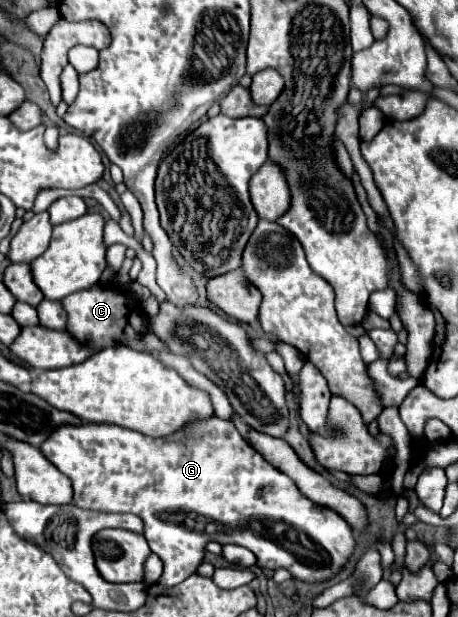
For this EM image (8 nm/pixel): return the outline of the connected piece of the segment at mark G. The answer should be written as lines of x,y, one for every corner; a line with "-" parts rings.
217,416
209,418
209,422
195,422
193,426
187,426
181,434
173,436
171,440
169,438
151,438
151,436
145,436
141,432
131,432
131,430
115,426
115,424
95,424
95,422
63,424
57,430
53,430
49,434
49,438
39,448
45,454
45,458
49,462
53,462
71,480
71,484
73,484
73,504
75,506
79,506
83,510
99,510
99,512
131,512
131,514
137,514
143,520
143,536
147,538
149,548
161,558
161,562
165,566
163,576
159,578
159,584
163,584
163,586
175,586
175,584
183,582
187,576
191,576
197,570
197,558
203,558
205,546
209,542
245,546
257,556
257,566
259,568
269,568
269,570
287,568
293,574
293,578
305,580
305,582
323,582
323,580
329,580
331,576
335,576
339,572
339,568
347,562
347,558
353,554
353,548
355,548
353,530
349,528
349,524
337,512
333,512
327,506
319,506
319,504
311,502
307,496
303,496
299,492
297,484
287,474
279,472
269,462
265,462
265,458
241,438
241,434
233,426
233,422
219,420

